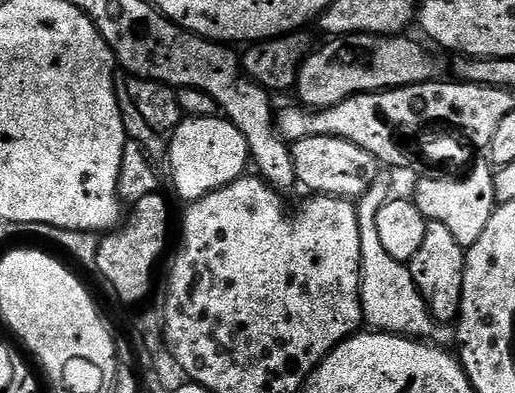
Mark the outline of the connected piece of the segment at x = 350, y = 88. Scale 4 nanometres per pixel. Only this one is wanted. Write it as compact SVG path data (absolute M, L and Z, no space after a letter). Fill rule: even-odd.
M400 34L396 35L343 35L340 37L333 37L328 40L329 44L326 47L321 47L317 52L306 54L305 58L301 60L300 67L297 68L297 82L295 84L295 92L302 104L310 109L316 109L318 107L330 107L331 105L339 105L339 101L347 101L347 97L352 95L362 95L363 93L371 93L372 91L390 91L396 87L410 87L416 83L428 83L434 78L433 75L437 71L437 67L433 64L433 59L416 43L413 39L401 39Z

